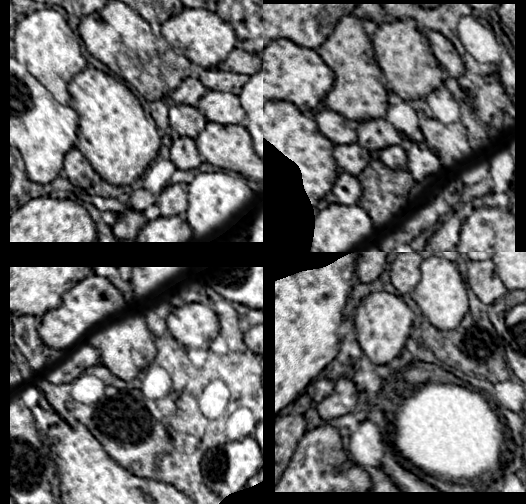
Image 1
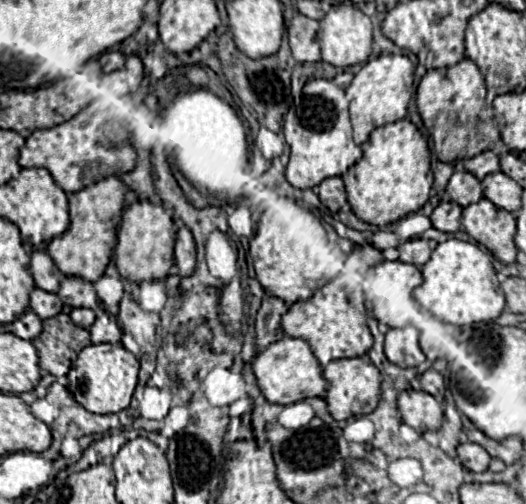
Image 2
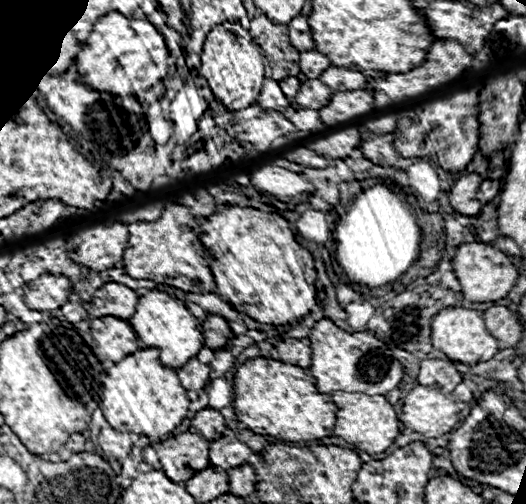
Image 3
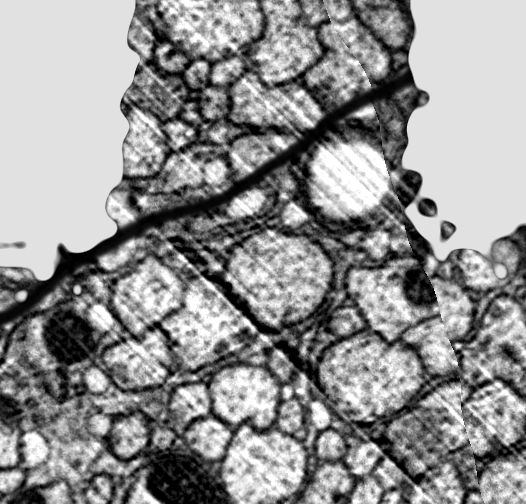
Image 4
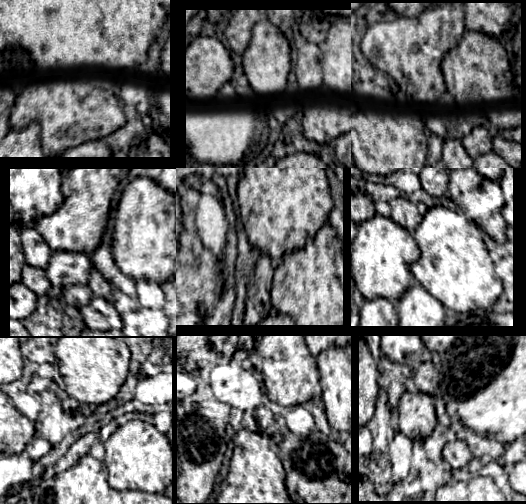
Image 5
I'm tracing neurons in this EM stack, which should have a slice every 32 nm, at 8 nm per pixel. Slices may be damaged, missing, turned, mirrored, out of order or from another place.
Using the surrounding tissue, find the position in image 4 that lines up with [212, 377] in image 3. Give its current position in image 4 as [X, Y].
[304, 405]

